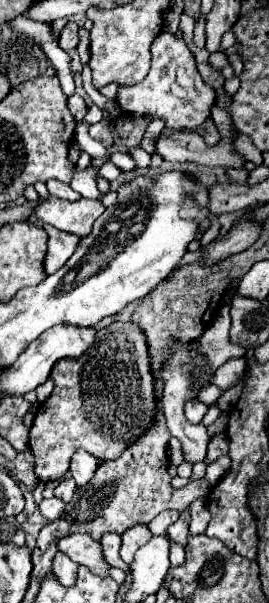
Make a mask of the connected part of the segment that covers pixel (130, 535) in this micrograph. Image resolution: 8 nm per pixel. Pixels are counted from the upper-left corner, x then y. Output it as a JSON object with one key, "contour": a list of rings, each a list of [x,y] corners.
{"contour":[[[135,526],[131,530],[125,530],[121,534],[121,538],[123,538],[123,544],[121,544],[121,552],[119,554],[121,554],[123,562],[131,564],[133,558],[135,558],[135,550],[141,548],[141,544],[149,542],[151,532],[147,530],[147,526]]]}

